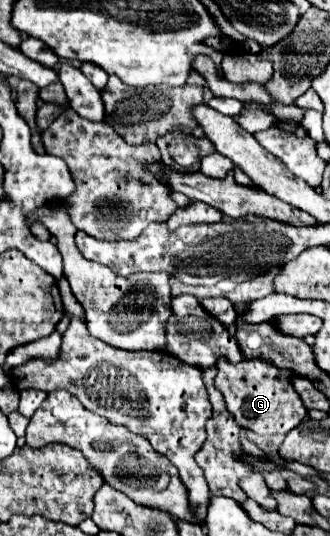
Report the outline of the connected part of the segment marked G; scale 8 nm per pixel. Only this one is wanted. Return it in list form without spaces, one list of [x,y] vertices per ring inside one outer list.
[[[222,359],[216,363],[214,385],[224,395],[228,411],[234,415],[238,425],[262,435],[286,435],[306,419],[306,407],[292,387],[294,377],[296,373],[292,373],[292,369],[280,369],[270,361],[242,359],[234,365],[228,359]]]

